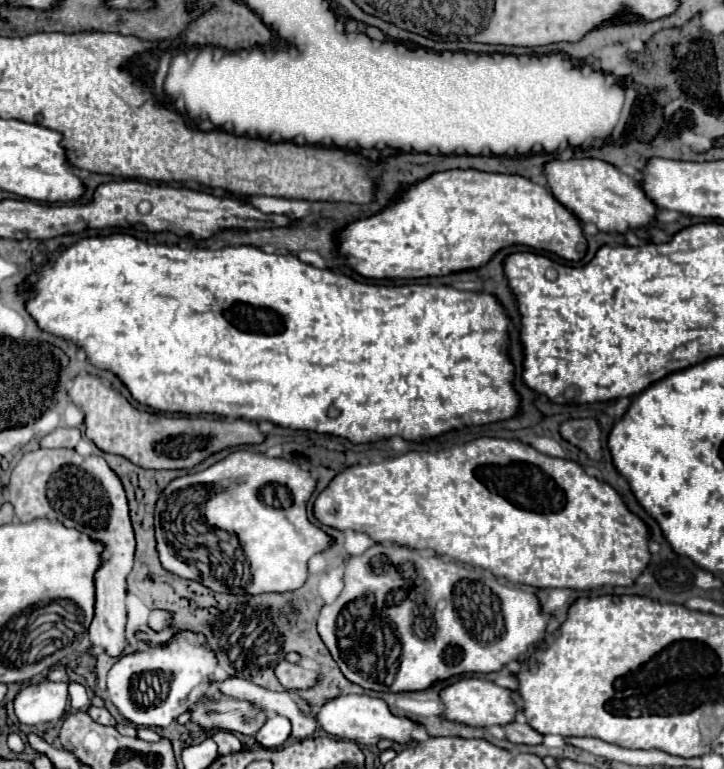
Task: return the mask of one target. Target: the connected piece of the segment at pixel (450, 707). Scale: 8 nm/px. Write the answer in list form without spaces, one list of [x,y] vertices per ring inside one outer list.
[[[459,678],[453,684],[445,686],[439,692],[439,698],[443,702],[443,718],[469,726],[493,726],[493,724],[503,726],[513,722],[513,718],[519,712],[509,690],[481,678]]]

